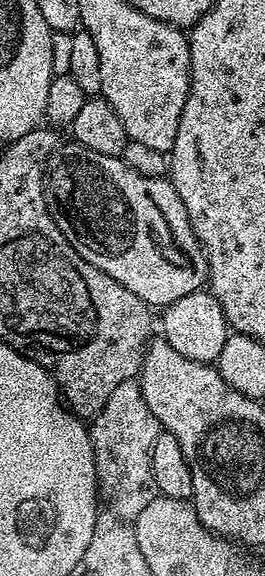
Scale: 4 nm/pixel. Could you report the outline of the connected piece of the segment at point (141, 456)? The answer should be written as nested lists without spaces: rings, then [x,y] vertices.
[[[140,381],[124,382],[119,384],[119,388],[115,388],[115,392],[111,392],[111,396],[107,400],[107,404],[103,404],[103,408],[92,419],[89,426],[89,435],[91,436],[91,444],[95,448],[95,472],[97,473],[97,488],[99,491],[100,501],[103,503],[104,509],[115,515],[117,518],[126,520],[136,520],[139,512],[143,512],[143,508],[147,508],[147,504],[151,504],[151,500],[158,497],[157,485],[155,484],[155,472],[151,472],[151,452],[155,448],[155,440],[158,434],[162,433],[161,425],[155,420],[155,416],[151,412],[151,408],[147,408],[147,400],[143,400],[143,392],[141,391]]]

